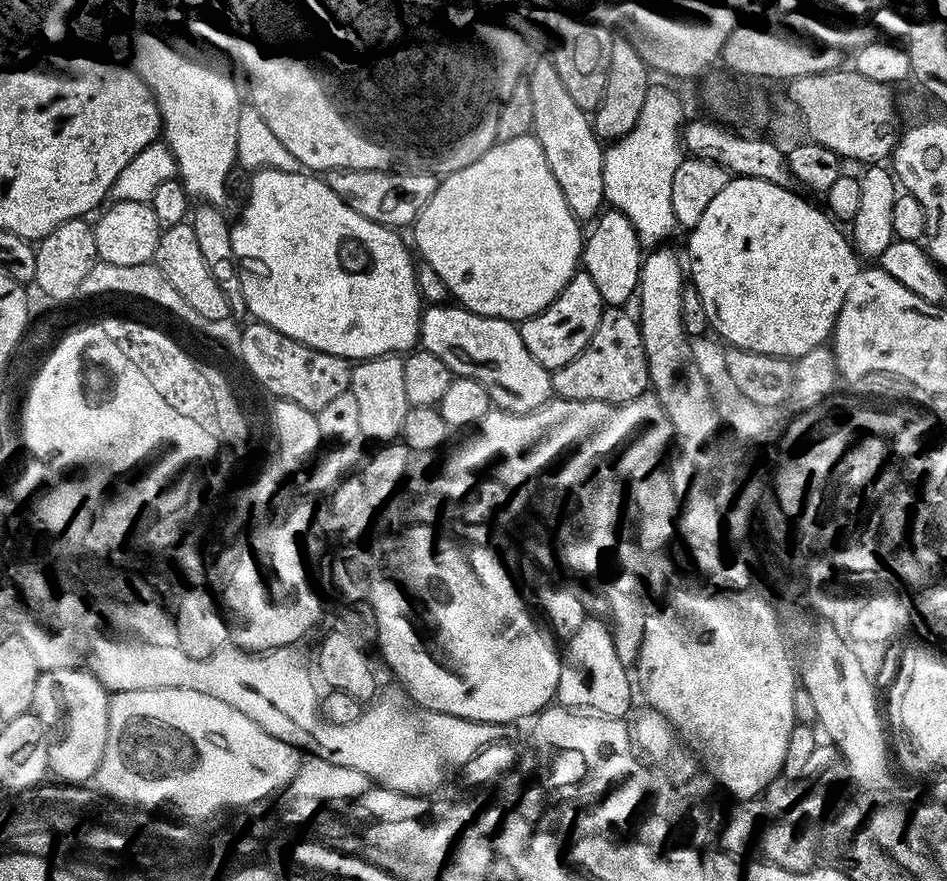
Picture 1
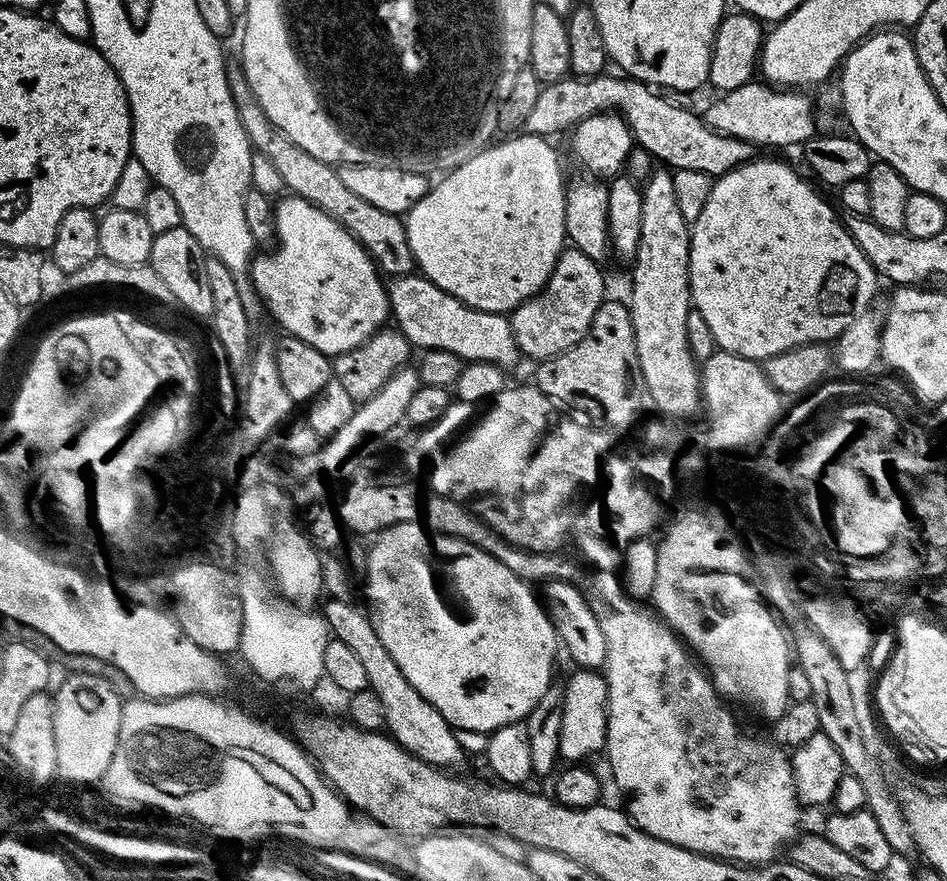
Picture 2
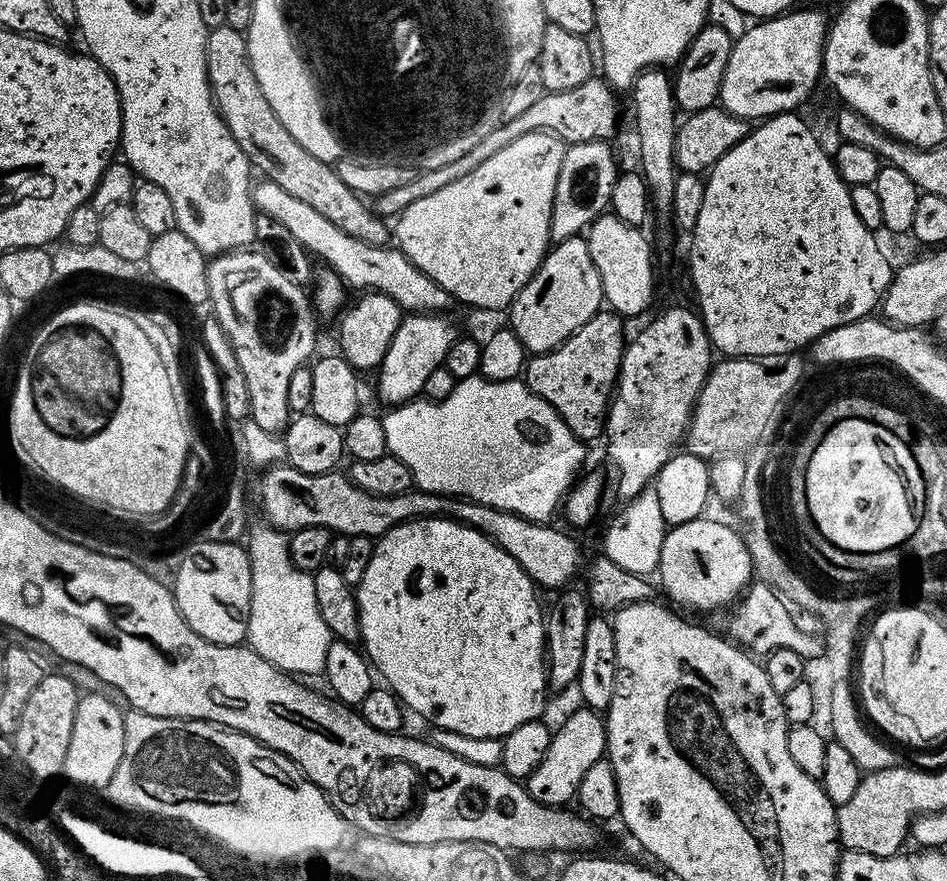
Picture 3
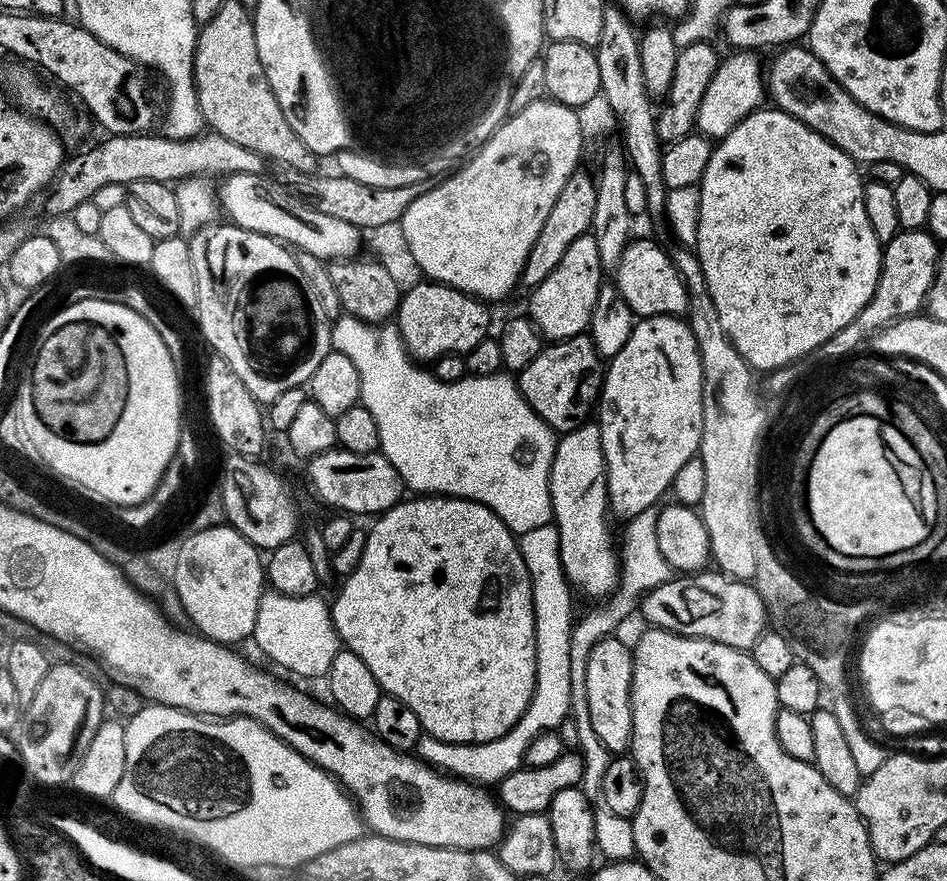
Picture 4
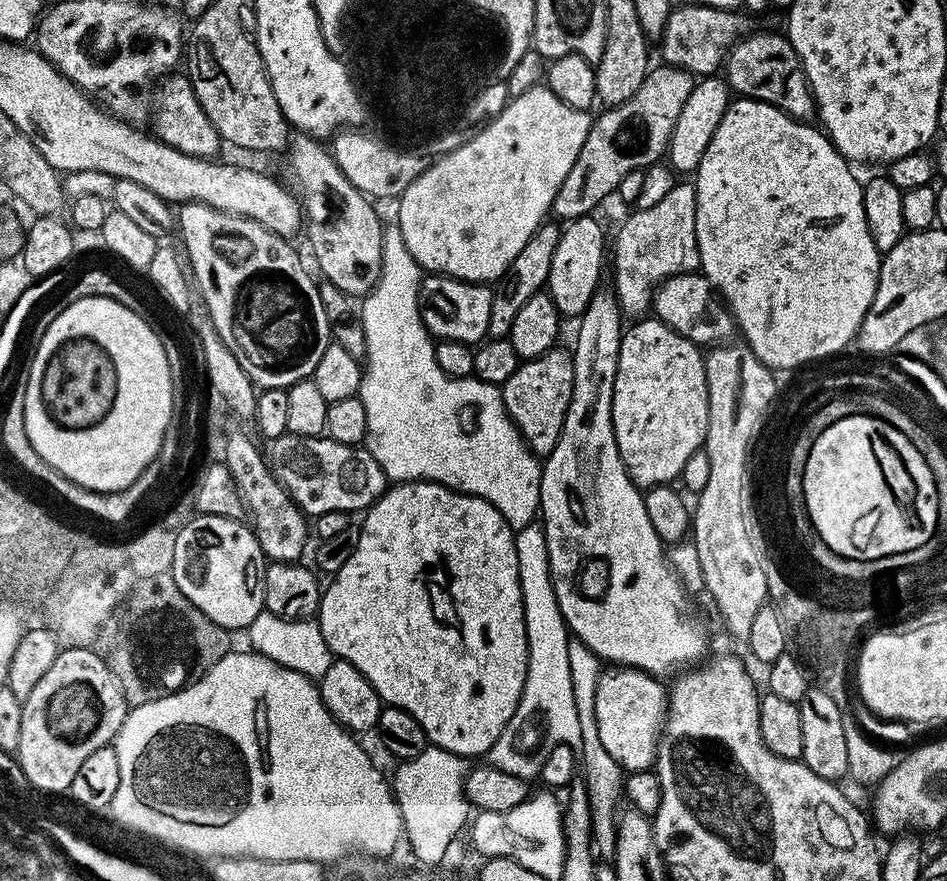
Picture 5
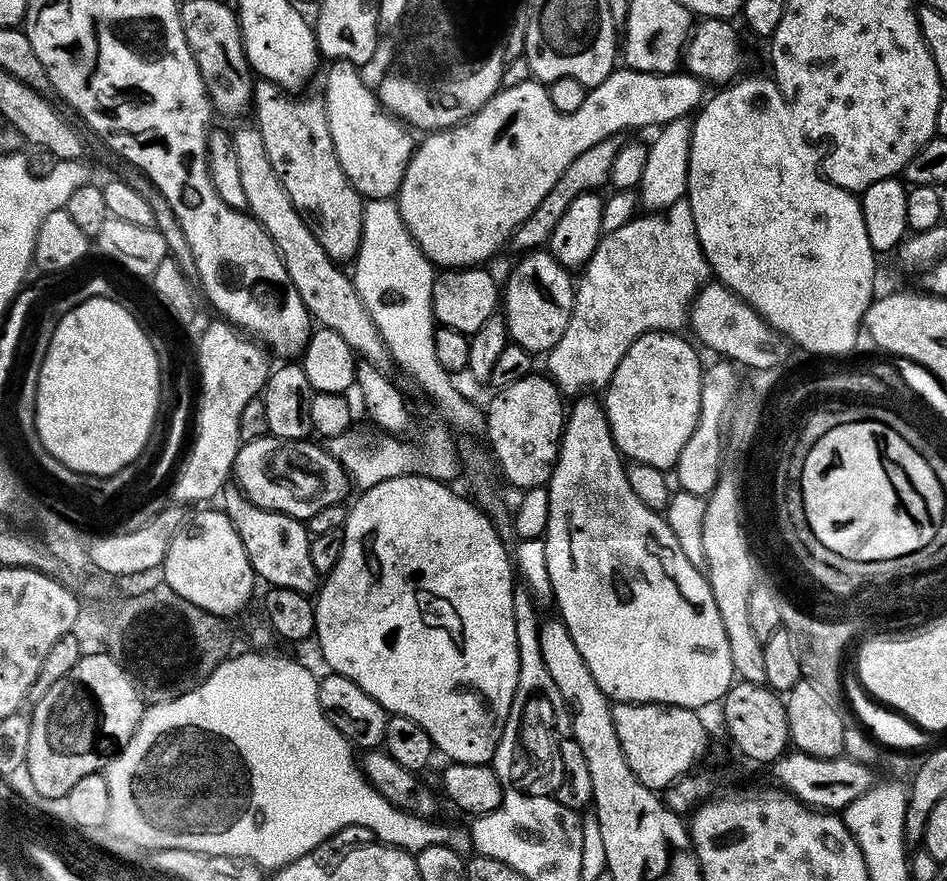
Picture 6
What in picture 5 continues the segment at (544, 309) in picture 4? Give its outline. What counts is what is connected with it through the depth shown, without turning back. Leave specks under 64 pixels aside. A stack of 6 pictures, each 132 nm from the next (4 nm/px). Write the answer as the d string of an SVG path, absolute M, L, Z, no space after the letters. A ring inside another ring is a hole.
M595 215L579 216L563 225L558 250L554 250L554 262L550 262L550 278L546 291L552 297L561 317L578 318L590 306L590 298L601 287L600 271L606 268L606 244L604 228Z

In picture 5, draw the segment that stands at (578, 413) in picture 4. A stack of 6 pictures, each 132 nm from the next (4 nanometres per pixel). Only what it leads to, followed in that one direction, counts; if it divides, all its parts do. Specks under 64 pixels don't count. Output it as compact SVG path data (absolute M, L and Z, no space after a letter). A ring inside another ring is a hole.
M563 346L552 348L533 360L523 361L500 388L508 417L516 423L520 436L536 457L546 458L554 446L558 446L566 422L566 410L570 406L570 394L574 394L574 362L571 351Z

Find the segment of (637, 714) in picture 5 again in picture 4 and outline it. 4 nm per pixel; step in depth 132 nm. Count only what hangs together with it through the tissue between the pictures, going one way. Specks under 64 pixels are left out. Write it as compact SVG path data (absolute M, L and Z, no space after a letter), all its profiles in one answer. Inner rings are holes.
M613 634L602 638L590 650L590 659L586 662L586 706L590 706L590 726L594 734L598 734L598 742L608 748L609 753L624 754L629 751L632 743L632 675L634 662L632 648L619 640L619 635Z

